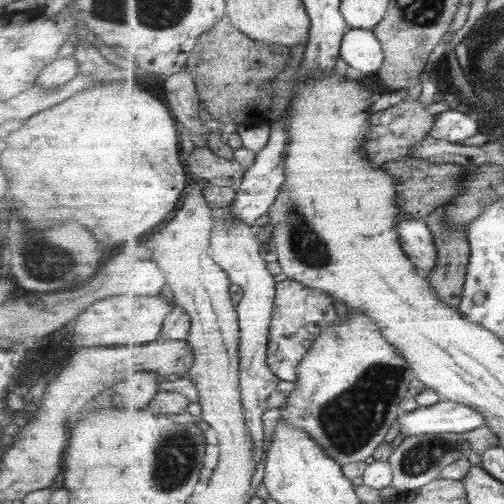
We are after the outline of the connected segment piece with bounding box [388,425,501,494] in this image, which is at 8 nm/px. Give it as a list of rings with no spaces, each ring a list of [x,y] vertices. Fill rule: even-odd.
[[[487,425],[469,432],[454,433],[444,432],[443,434],[422,434],[403,438],[401,444],[394,449],[394,453],[388,460],[393,467],[394,479],[393,488],[399,492],[406,493],[415,491],[433,480],[440,477],[441,471],[461,458],[471,456],[475,452],[482,457],[489,449],[501,447],[500,436]]]

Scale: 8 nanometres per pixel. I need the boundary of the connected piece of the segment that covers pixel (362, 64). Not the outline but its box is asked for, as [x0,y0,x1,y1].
[340,28,386,76]

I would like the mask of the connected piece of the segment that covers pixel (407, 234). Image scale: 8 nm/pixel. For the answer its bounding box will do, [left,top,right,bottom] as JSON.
[397,217,438,273]

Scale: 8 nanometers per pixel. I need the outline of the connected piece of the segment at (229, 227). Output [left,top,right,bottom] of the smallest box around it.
[210,204,280,464]

